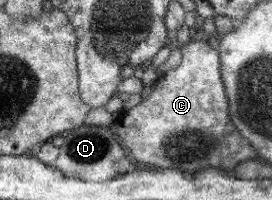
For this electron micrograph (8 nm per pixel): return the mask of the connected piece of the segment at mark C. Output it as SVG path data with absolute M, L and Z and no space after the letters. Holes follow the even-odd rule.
M203 40L182 45L181 53L180 65L157 78L150 97L128 111L123 110L112 127L138 163L154 165L158 169L176 165L188 173L208 167L234 169L240 161L254 157L256 151L228 117L228 101L220 77L221 55ZM198 149L202 153L212 151L224 155L196 155Z

